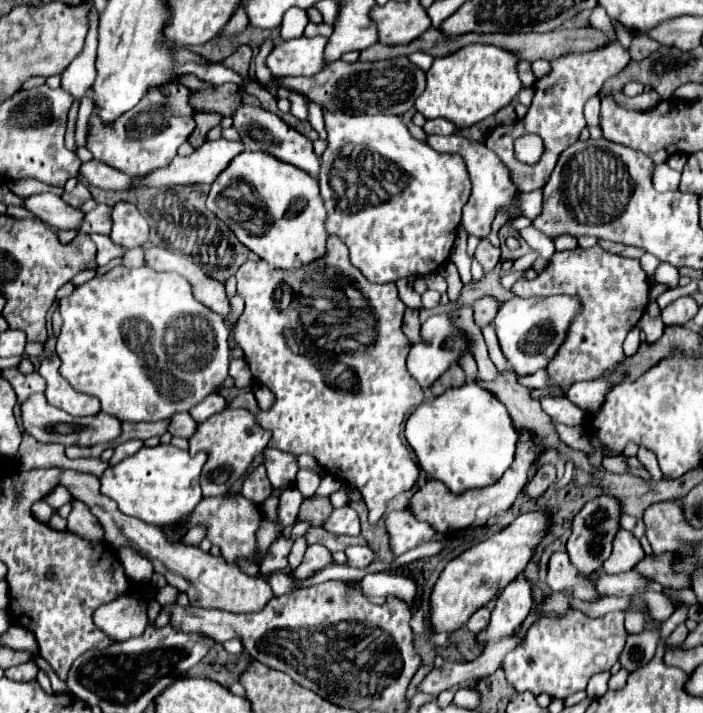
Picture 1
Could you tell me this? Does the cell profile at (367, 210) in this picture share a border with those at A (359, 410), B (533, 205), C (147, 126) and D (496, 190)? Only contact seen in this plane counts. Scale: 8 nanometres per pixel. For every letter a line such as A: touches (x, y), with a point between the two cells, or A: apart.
A: touches (356, 266)
B: apart
C: apart
D: touches (466, 169)

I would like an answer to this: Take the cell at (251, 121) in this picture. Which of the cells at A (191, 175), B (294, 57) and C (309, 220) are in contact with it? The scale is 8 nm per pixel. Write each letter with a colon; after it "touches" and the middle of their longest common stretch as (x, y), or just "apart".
A: touches (243, 143)
B: apart
C: touches (283, 161)

